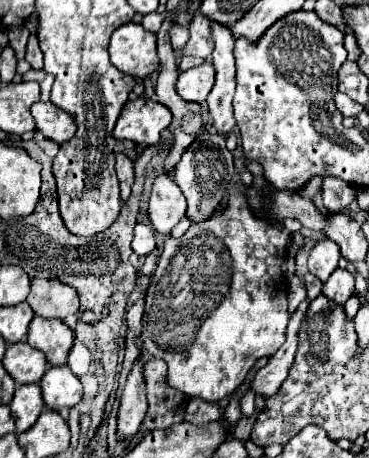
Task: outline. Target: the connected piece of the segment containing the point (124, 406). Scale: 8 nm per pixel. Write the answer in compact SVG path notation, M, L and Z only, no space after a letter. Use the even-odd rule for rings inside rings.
M139 357L129 373L127 385L123 389L121 397L121 407L119 407L119 425L117 433L119 439L131 439L137 431L139 425L147 413L147 395L145 395L145 379L143 379L143 365L145 359Z

